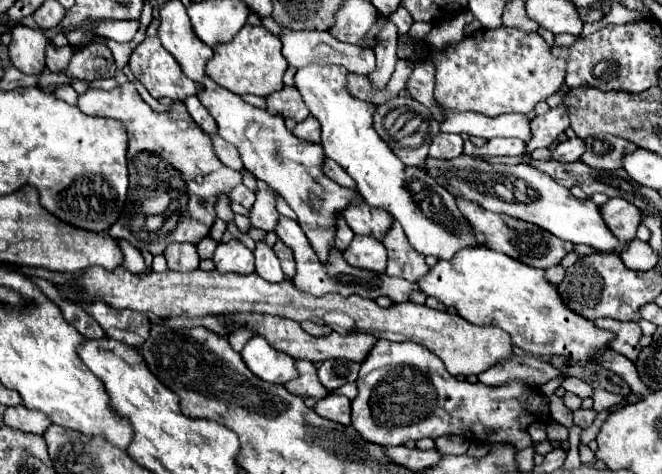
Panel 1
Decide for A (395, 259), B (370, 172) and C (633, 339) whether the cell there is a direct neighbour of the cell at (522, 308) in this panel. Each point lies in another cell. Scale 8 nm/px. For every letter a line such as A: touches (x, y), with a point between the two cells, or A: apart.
A: touches (423, 276)
B: touches (457, 252)
C: touches (606, 329)

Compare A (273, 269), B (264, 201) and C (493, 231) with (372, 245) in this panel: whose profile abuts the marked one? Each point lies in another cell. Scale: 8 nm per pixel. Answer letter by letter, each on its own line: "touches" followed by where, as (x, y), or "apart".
A: apart
B: apart
C: apart

